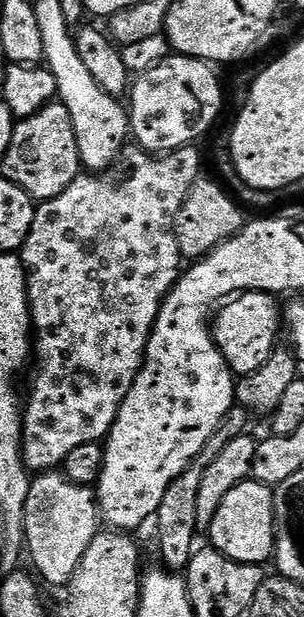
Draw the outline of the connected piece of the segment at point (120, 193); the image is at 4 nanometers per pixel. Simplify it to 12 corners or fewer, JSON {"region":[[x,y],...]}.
{"region":[[195,146],[125,150],[18,252],[29,472],[107,440],[182,274]]}

